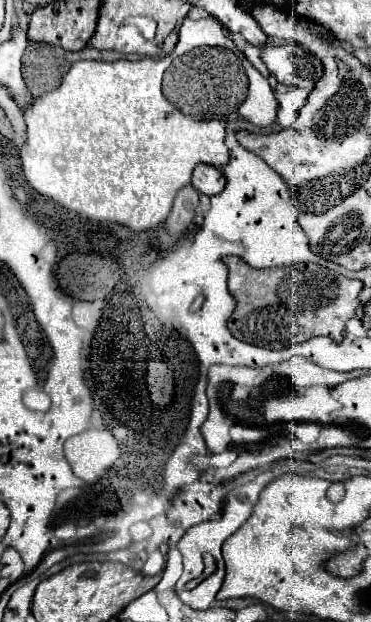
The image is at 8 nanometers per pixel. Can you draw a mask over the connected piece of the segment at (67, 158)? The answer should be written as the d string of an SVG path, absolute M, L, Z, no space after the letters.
M187 18L179 30L179 42L175 50L165 56L165 58L141 58L141 60L117 60L117 62L97 62L97 60L79 60L75 62L69 72L63 76L63 82L57 90L43 94L25 110L25 124L27 124L27 142L21 150L21 162L23 162L23 172L27 182L43 196L55 200L69 212L75 212L79 216L85 216L89 220L99 220L99 222L115 222L121 226L127 226L135 232L149 230L165 222L165 218L171 212L175 194L191 182L193 168L197 164L209 164L215 168L223 168L229 164L229 148L225 146L225 128L231 116L239 116L241 120L247 120L255 126L267 128L277 120L277 100L273 96L273 90L253 66L245 58L245 54L235 46L235 42L229 38L229 34L223 30L223 26L215 18L199 18L191 20Z

